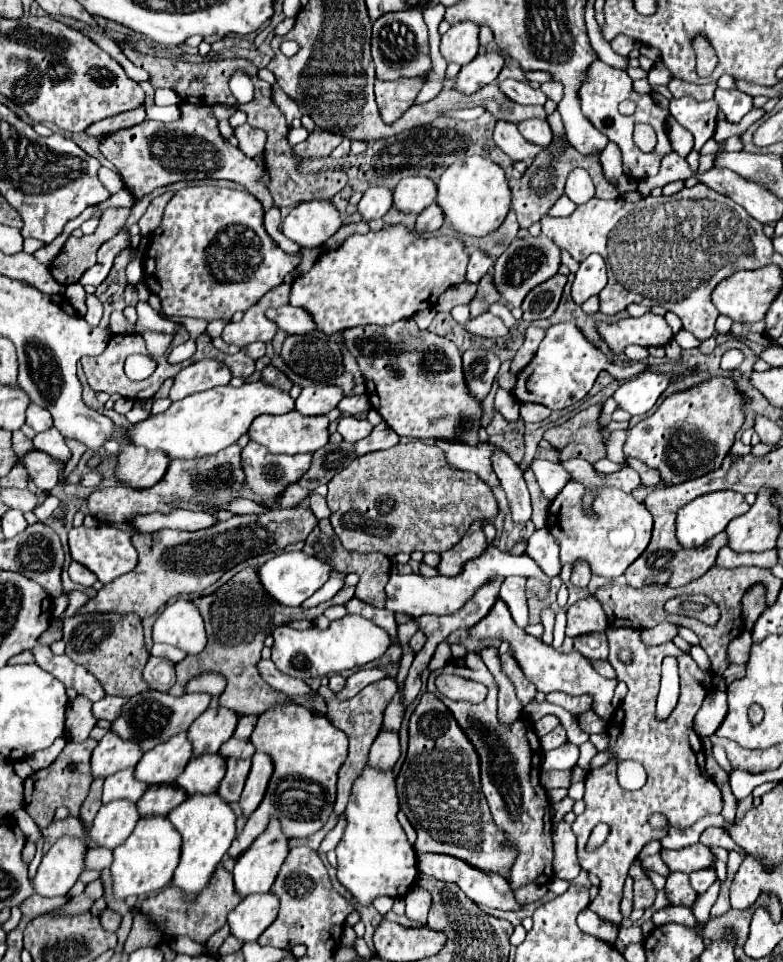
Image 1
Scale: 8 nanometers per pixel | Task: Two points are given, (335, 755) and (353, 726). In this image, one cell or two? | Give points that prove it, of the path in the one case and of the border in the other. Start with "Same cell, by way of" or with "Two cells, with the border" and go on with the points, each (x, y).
Two cells, with the border (327, 717), (333, 725), (344, 731), (348, 737), (348, 755), (338, 770), (334, 812)

